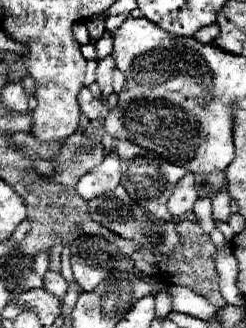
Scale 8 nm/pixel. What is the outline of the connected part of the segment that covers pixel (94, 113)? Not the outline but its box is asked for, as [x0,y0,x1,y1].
[79,88,103,120]

